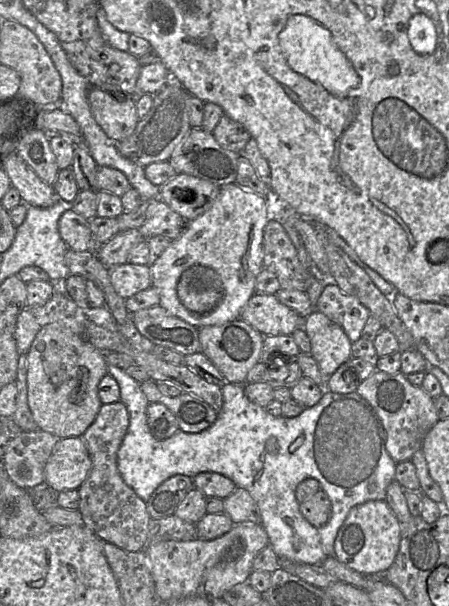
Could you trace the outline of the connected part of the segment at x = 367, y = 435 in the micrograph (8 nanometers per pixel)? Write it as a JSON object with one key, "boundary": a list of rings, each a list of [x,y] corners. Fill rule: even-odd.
{"boundary":[[[108,365],[108,373],[117,381],[120,401],[129,413],[127,433],[117,453],[117,467],[124,482],[147,503],[156,488],[175,475],[193,478],[203,472],[215,472],[228,477],[237,487],[246,489],[257,502],[262,518],[261,525],[268,534],[269,545],[282,561],[314,565],[321,564],[327,556],[333,556],[338,531],[350,510],[367,501],[385,500],[387,487],[395,480],[397,463],[385,448],[381,422],[371,404],[356,391],[335,393],[324,390],[321,400],[306,408],[299,416],[276,417],[249,400],[244,389],[246,384],[225,383],[222,386],[222,409],[209,428],[200,433],[179,430],[170,438],[159,441],[149,430],[149,401],[141,390],[141,384],[117,366]],[[299,437],[304,437],[301,447],[295,453],[290,453],[290,445]],[[308,478],[315,478],[320,482],[322,490],[327,493],[332,503],[331,518],[319,529],[303,516],[296,498],[298,485]]]}

